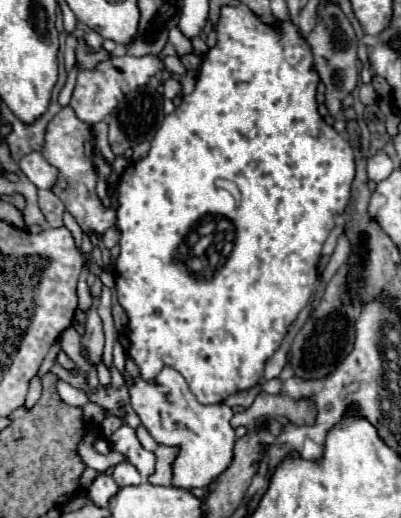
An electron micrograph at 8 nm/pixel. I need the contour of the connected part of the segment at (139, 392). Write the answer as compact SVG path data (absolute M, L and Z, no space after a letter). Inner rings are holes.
M119 336L119 342L125 348L123 376L131 380L131 386L127 386L131 408L135 410L141 424L149 430L157 444L179 448L179 454L173 460L173 486L205 488L229 466L233 458L235 430L229 424L229 420L233 418L233 410L225 404L201 406L189 392L185 378L171 366L165 366L153 382L145 382L141 378L139 366L129 356L127 336Z

